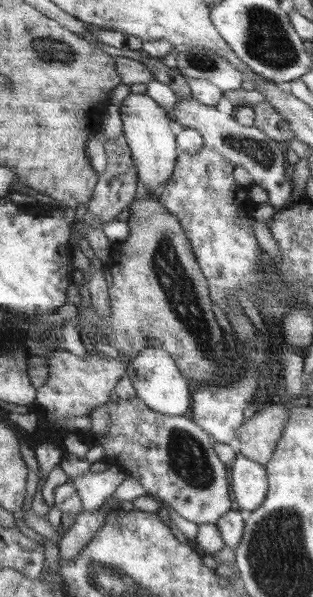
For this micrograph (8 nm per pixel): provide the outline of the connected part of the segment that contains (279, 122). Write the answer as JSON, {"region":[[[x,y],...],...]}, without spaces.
{"region":[[[266,100],[253,104],[254,125],[269,138],[285,143],[286,138],[294,137],[289,123]]]}

